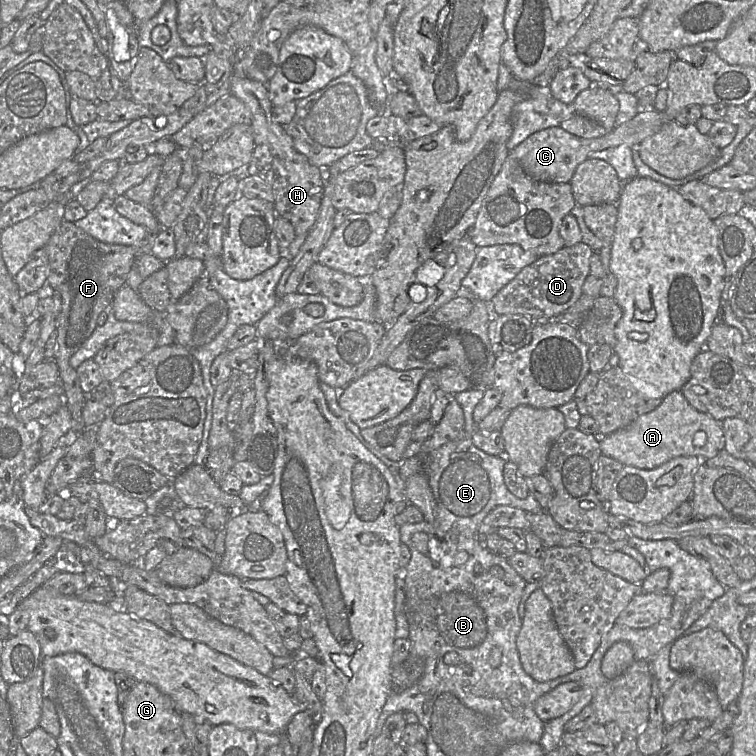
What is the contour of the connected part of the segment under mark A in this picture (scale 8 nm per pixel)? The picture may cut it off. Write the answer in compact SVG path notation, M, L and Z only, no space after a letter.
M673 391L671 393L669 393L667 396L665 396L661 402L661 404L655 409L653 410L652 412L650 413L647 413L647 414L644 414L644 415L641 415L640 417L638 417L634 422L632 422L630 425L628 425L627 427L621 429L621 430L618 430L608 436L606 436L604 439L602 439L600 441L600 449L601 449L601 452L602 452L602 455L604 456L607 456L609 458L612 458L618 462L620 462L623 466L632 466L632 467L635 467L635 468L638 468L638 469L644 469L644 470L651 470L651 469L655 469L659 466L661 466L662 464L670 461L671 459L674 459L674 458L677 458L677 457L680 457L680 456L695 456L697 457L699 460L700 460L700 465L701 465L701 460L702 459L711 459L713 457L715 457L722 449L724 449L724 431L723 431L723 428L722 428L722 422L723 421L717 421L715 420L714 418L712 418L710 415L706 414L706 413L702 413L702 412L699 412L698 410L696 410L695 408L693 408L689 403L688 401L685 399L685 397L683 396L683 394L680 392L680 391Z

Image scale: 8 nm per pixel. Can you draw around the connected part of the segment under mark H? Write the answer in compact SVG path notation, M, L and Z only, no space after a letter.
M235 75L230 77L231 94L239 98L253 115L254 151L248 164L248 174L267 181L275 192L274 208L277 216L287 219L296 235L307 235L315 225L324 193L323 171L299 153L293 139L282 125L273 119L273 105L266 84Z

